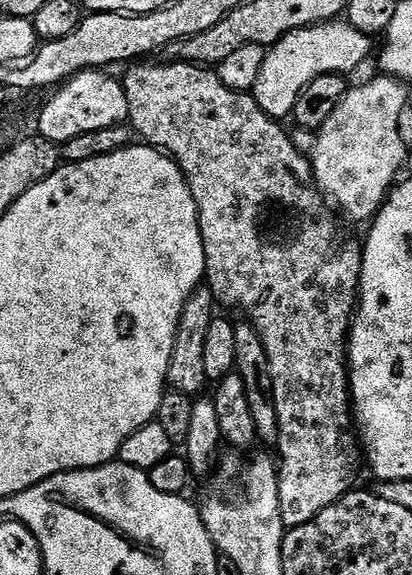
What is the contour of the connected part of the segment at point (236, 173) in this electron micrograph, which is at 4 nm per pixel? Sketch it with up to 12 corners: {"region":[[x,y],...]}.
{"region":[[191,62],[128,122],[196,201],[206,286],[262,336],[285,527],[357,485],[361,243],[309,155]]}

